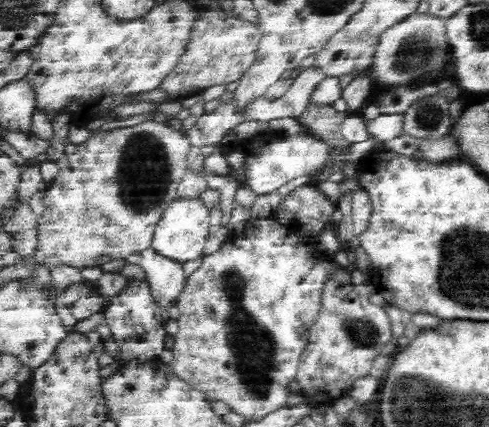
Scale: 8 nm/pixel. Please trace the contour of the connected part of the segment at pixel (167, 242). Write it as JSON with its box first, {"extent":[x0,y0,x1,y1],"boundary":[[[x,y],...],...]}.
{"extent":[150,198,211,264],"boundary":[[[176,198],[164,210],[156,223],[150,247],[172,262],[186,264],[190,260],[203,256],[202,249],[211,230],[209,208],[206,208],[198,198]]]}

